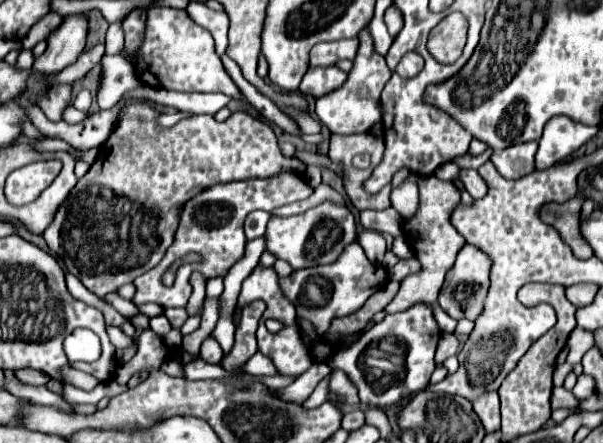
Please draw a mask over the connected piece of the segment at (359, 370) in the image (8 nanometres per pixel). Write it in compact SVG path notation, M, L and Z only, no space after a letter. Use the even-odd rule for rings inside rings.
M415 305L403 313L387 315L381 323L375 323L371 329L365 329L363 335L351 343L345 351L339 351L329 367L343 369L351 383L357 385L357 395L361 403L387 409L397 401L423 391L429 383L431 373L435 371L435 347L441 337L441 331L433 319L429 305ZM369 357L387 359L393 367L371 367Z

